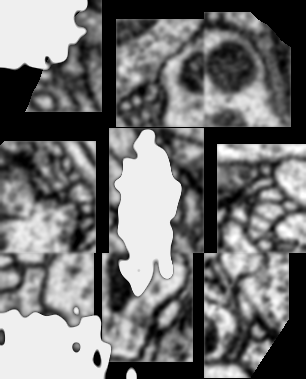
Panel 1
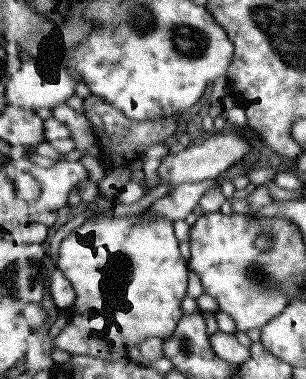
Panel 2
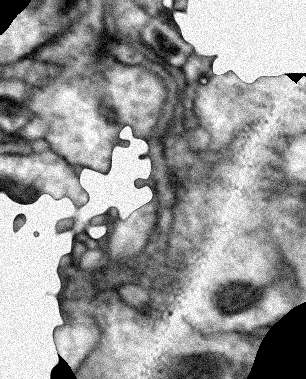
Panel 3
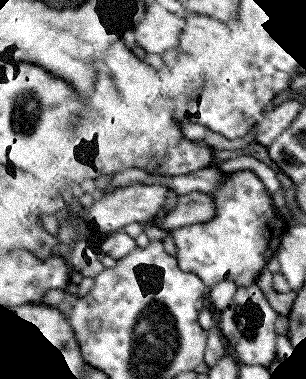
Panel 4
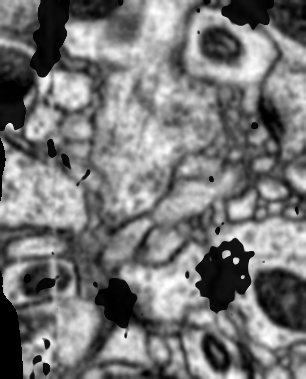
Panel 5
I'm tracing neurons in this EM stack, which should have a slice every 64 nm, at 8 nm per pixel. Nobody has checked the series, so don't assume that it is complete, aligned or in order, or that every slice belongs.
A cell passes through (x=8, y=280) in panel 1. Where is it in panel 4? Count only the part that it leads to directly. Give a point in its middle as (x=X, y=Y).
(x=222, y=377)

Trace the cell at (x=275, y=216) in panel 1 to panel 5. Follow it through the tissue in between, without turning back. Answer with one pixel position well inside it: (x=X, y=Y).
(x=75, y=126)

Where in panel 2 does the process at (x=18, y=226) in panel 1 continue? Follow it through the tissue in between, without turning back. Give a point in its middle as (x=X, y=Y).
(x=253, y=285)

